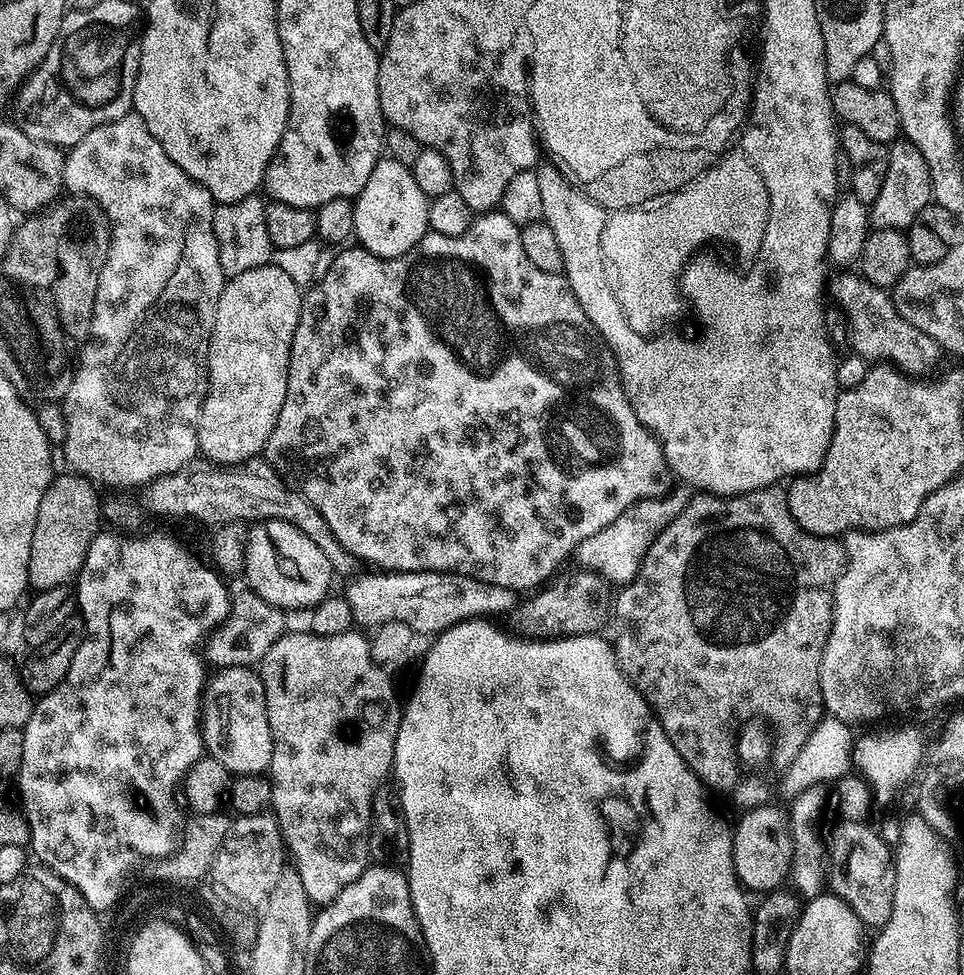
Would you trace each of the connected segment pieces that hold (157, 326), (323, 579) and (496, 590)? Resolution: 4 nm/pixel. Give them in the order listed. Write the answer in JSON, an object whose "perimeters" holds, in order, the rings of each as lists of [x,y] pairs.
{"perimeters":[[[[135,114],[118,118],[109,124],[98,126],[82,138],[82,142],[67,149],[64,158],[64,188],[78,196],[92,196],[108,215],[112,227],[112,237],[108,247],[108,257],[102,266],[102,274],[98,278],[98,294],[94,298],[94,314],[92,315],[91,339],[84,345],[78,356],[76,373],[72,376],[70,390],[62,401],[66,414],[66,438],[62,445],[64,460],[71,471],[84,476],[97,486],[109,484],[112,488],[136,488],[147,486],[153,480],[166,474],[174,474],[182,466],[197,459],[200,447],[200,435],[196,427],[200,421],[200,411],[208,393],[208,343],[212,340],[212,327],[216,303],[222,294],[226,277],[222,270],[222,262],[218,258],[218,242],[212,225],[214,201],[209,192],[201,184],[194,182],[182,166],[174,166],[170,154],[158,146],[158,138],[146,130],[146,122]]],[[[262,520],[253,523],[248,529],[246,542],[246,562],[243,579],[248,579],[247,587],[256,592],[275,608],[311,609],[329,595],[334,573],[332,563],[290,522],[281,520]]],[[[378,570],[373,573],[354,579],[344,591],[353,623],[368,630],[387,623],[400,623],[406,624],[418,636],[437,636],[463,620],[507,615],[514,607],[514,593],[508,587],[494,586],[457,572],[389,573]]]]}

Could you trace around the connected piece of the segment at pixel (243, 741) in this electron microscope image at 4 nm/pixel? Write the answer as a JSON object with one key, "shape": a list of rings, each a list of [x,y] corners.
{"shape":[[[222,668],[215,673],[217,676],[207,681],[204,690],[204,699],[202,701],[202,735],[204,737],[204,746],[207,755],[213,756],[218,762],[222,762],[222,766],[226,766],[226,770],[233,774],[241,776],[254,776],[257,774],[267,773],[270,762],[272,761],[272,735],[270,734],[270,722],[266,714],[266,694],[264,693],[264,683],[260,677],[259,671],[252,668]]]}

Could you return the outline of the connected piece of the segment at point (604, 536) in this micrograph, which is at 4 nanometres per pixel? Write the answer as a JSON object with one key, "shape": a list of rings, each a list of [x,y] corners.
{"shape":[[[684,486],[680,487],[682,488],[673,487],[661,497],[651,496],[649,500],[638,501],[622,514],[618,514],[618,518],[614,518],[614,522],[610,522],[610,526],[598,530],[598,534],[590,534],[590,538],[586,538],[586,542],[582,542],[576,547],[574,556],[575,559],[580,559],[577,560],[579,567],[589,568],[592,572],[599,573],[613,585],[629,584],[638,574],[650,546],[658,538],[658,534],[662,534],[662,530],[666,530],[666,526],[670,522],[674,522],[674,518],[678,518],[678,514],[682,514],[682,510],[688,505],[689,489]]]}

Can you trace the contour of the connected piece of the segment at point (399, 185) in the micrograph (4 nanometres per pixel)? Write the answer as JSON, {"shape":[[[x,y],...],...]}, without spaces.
{"shape":[[[381,158],[366,186],[355,196],[354,233],[359,247],[382,258],[394,258],[406,254],[430,230],[428,227],[428,206],[430,198],[422,194],[409,165]]]}

